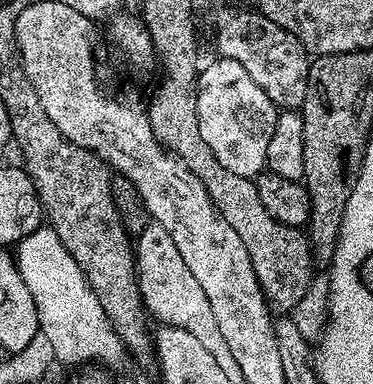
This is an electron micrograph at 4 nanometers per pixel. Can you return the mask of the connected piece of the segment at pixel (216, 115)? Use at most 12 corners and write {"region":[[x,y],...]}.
{"region":[[237,59],[199,74],[197,123],[228,171],[267,164],[277,106]]}

